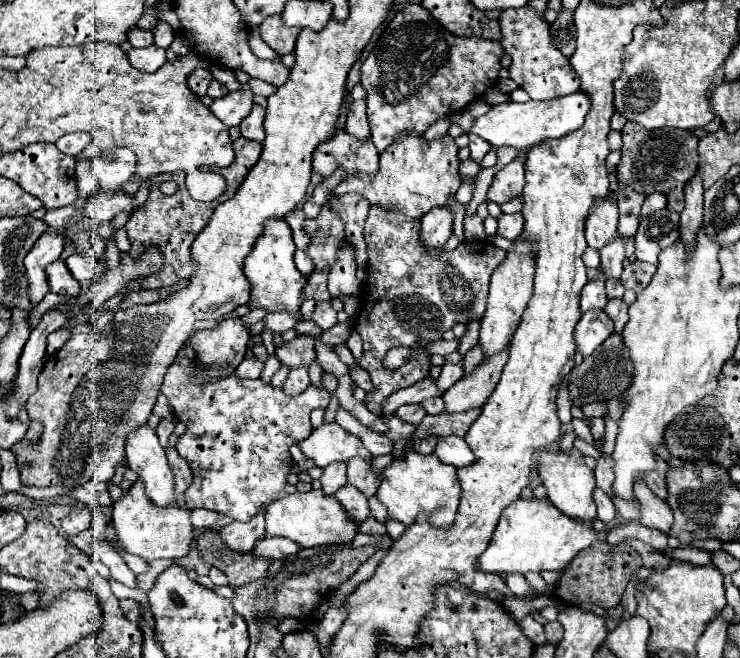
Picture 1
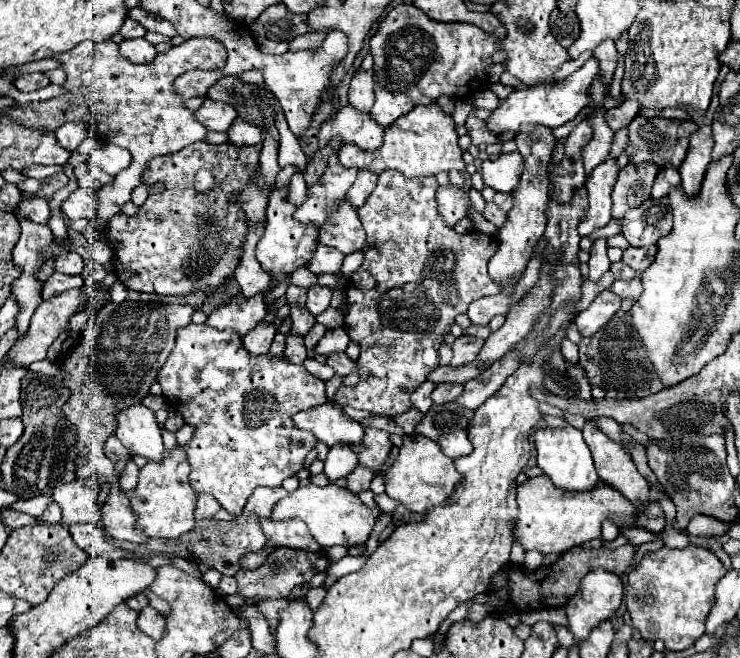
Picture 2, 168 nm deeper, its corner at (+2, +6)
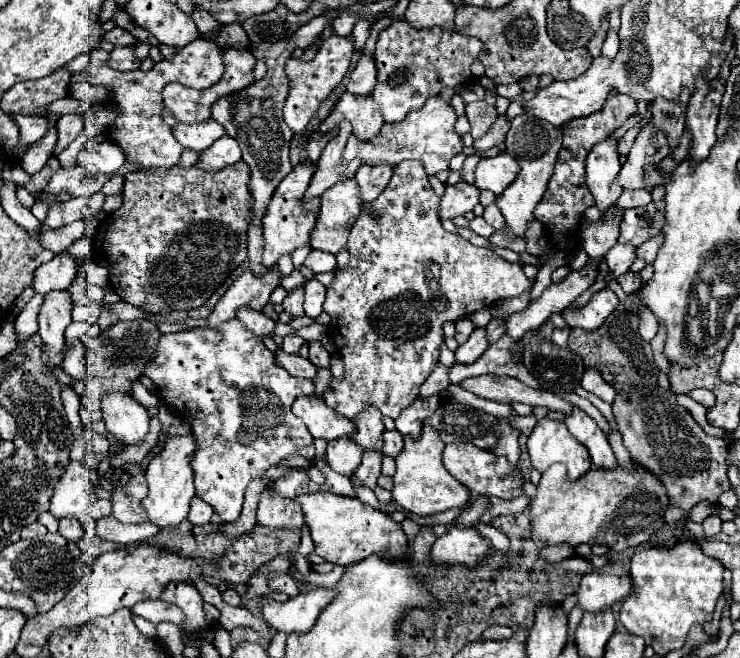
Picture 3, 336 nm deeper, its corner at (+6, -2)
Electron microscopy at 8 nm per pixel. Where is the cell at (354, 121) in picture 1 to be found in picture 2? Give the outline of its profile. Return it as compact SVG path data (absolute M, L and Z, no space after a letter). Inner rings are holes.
M358 70L350 82L348 102L358 112L370 112L374 104L374 80L372 72Z

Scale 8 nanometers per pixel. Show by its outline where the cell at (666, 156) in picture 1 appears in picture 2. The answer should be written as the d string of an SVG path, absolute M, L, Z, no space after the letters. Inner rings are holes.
M636 116L630 126L628 126L628 146L624 148L624 154L628 154L632 164L642 164L642 162L652 162L658 168L664 168L668 164L672 164L674 168L678 168L688 152L688 142L690 136L698 130L698 126L692 120L670 120L670 118L646 118L646 116Z

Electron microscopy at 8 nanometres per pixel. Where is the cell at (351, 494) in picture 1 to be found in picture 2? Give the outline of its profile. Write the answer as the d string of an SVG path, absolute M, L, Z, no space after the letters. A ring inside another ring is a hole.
M354 468L350 476L346 476L346 490L358 496L360 492L370 488L370 482L372 482L372 476L370 472L366 472L366 468Z

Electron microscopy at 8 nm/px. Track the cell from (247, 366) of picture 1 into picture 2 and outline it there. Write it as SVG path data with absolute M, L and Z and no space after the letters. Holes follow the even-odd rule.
M260 322L258 328L252 328L246 336L242 336L242 344L244 348L254 354L254 356L260 356L260 354L268 354L268 348L272 344L272 338L274 338L276 330L272 324L264 324Z

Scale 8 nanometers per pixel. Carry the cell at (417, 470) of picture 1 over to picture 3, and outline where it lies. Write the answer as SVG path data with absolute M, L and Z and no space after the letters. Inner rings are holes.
M424 426L422 436L418 440L404 436L404 450L396 458L398 470L394 474L394 490L392 490L392 498L402 510L418 516L428 516L450 508L460 508L470 500L470 490L466 490L464 484L460 484L454 476L450 476L450 472L446 472L442 464L444 446L446 444L440 440L440 434L430 426Z

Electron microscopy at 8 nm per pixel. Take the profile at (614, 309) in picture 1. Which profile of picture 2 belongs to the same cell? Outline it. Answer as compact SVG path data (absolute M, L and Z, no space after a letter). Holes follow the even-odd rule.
M632 278L630 282L622 282L622 280L616 280L610 288L610 292L614 292L620 300L626 300L626 298L632 298L632 300L638 300L640 294L642 294L642 282L638 278Z

